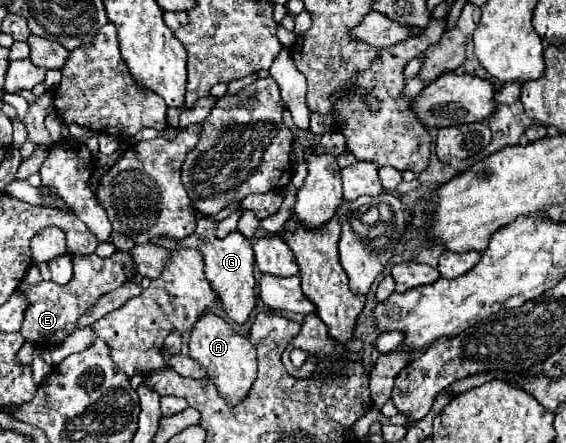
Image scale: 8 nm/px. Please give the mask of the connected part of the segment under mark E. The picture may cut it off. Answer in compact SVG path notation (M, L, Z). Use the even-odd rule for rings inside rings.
M116 250L112 258L100 258L96 254L90 254L90 256L74 256L72 262L74 262L74 278L66 286L56 286L54 282L40 282L36 286L28 282L20 282L18 292L22 292L28 300L28 308L24 310L24 322L20 328L24 340L36 342L42 348L60 344L66 336L70 336L76 330L78 318L90 306L94 306L102 294L112 292L126 282L124 266L130 266L134 270L134 262L130 260L130 254L122 250Z

